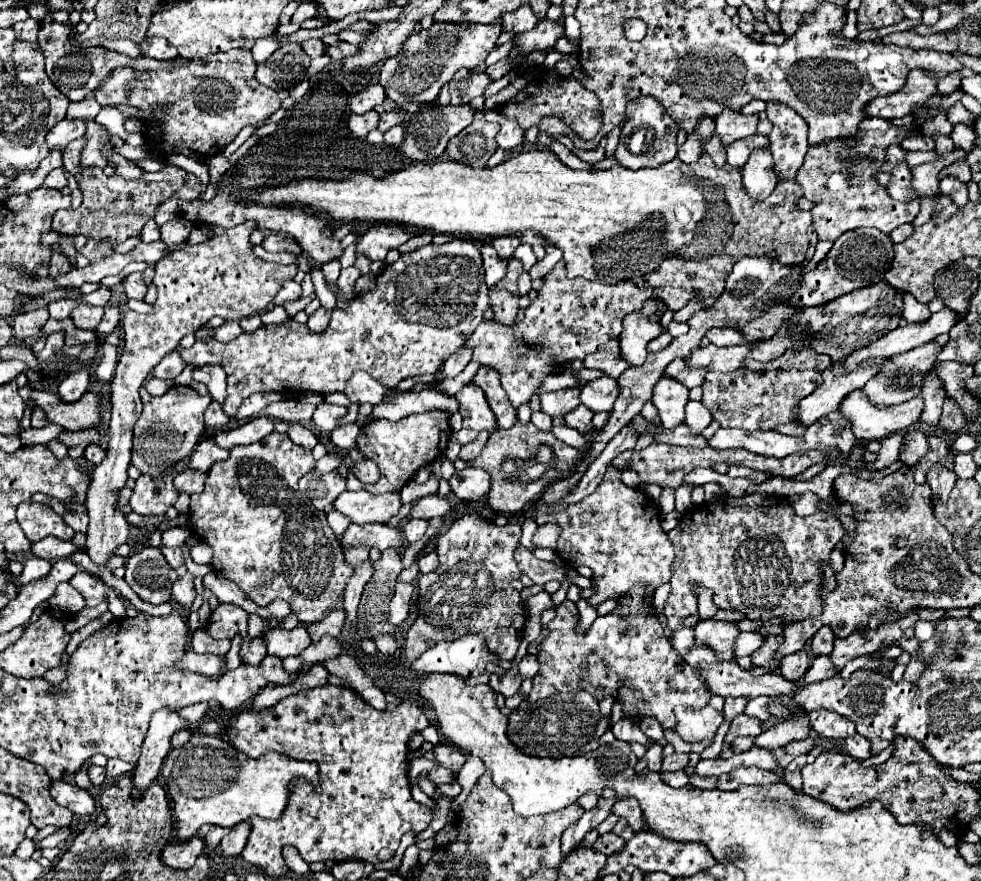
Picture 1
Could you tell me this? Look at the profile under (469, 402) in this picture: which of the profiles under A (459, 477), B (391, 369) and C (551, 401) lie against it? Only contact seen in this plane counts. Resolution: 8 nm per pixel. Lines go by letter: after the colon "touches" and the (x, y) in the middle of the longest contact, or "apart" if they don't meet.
A: apart
B: apart
C: apart

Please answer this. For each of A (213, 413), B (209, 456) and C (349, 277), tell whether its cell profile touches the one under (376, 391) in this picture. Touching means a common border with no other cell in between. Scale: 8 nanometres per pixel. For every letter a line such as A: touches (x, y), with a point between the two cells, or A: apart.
A: apart
B: apart
C: apart

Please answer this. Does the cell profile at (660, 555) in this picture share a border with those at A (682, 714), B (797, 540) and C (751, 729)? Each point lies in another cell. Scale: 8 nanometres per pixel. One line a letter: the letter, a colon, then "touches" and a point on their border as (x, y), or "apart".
A: apart
B: touches (673, 558)
C: apart

